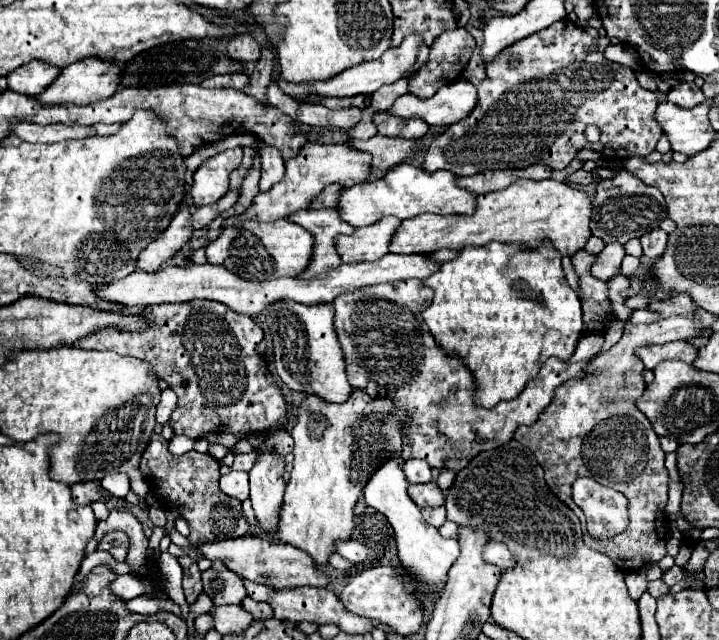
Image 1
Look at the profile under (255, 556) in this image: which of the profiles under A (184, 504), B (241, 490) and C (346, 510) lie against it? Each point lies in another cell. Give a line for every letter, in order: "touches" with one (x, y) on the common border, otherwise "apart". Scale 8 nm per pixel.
A: touches (221, 540)
B: apart
C: touches (298, 548)

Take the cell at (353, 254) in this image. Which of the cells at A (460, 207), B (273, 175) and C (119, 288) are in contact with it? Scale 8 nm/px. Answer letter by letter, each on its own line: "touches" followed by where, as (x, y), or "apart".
A: touches (379, 220)
B: apart
C: touches (365, 260)

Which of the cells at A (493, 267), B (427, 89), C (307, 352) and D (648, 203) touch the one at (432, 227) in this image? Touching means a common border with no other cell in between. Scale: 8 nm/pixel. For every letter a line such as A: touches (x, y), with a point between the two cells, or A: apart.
A: touches (516, 245)
B: apart
C: apart
D: touches (590, 217)

